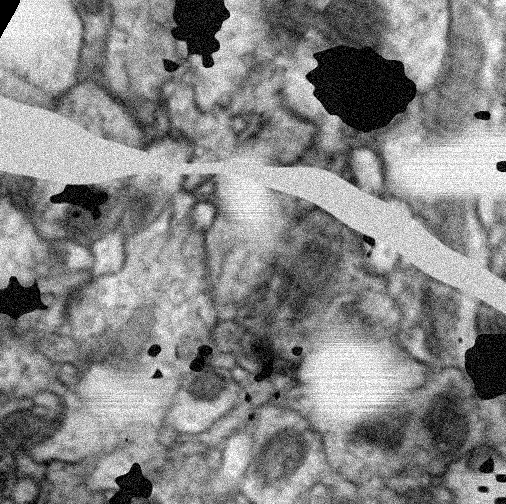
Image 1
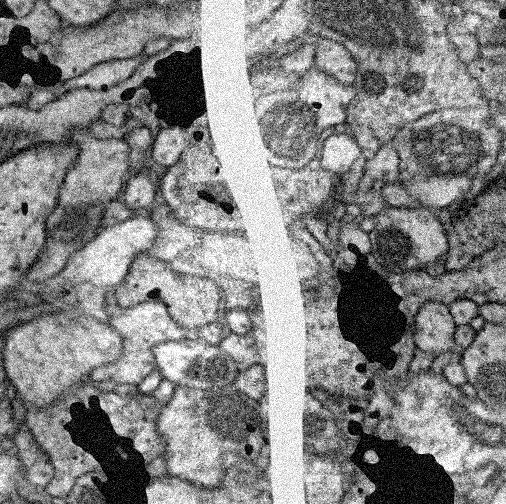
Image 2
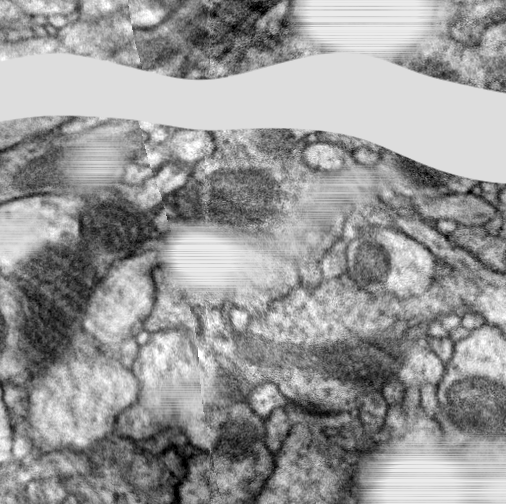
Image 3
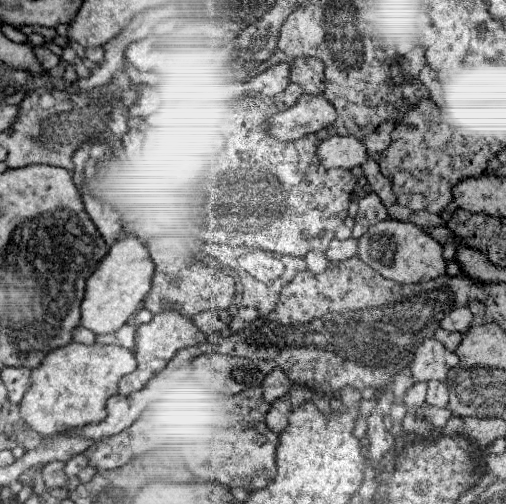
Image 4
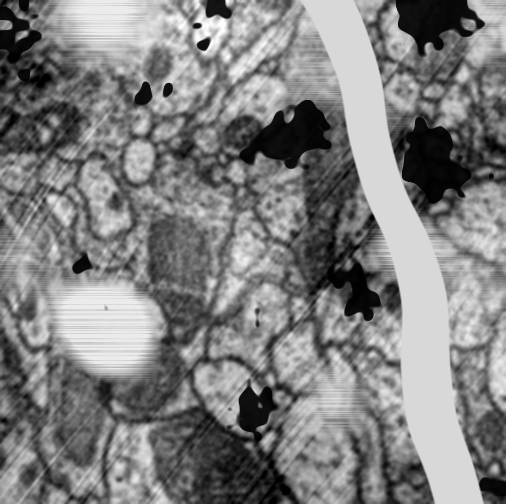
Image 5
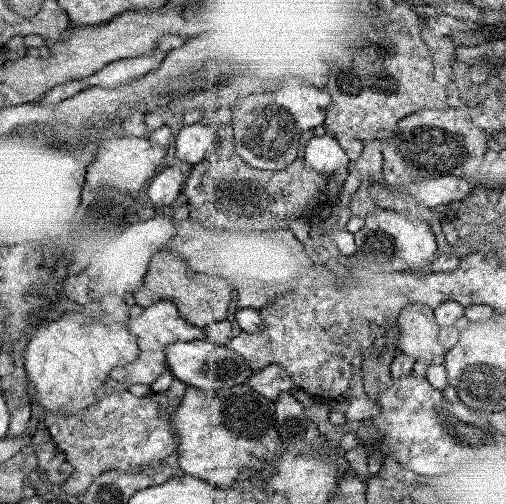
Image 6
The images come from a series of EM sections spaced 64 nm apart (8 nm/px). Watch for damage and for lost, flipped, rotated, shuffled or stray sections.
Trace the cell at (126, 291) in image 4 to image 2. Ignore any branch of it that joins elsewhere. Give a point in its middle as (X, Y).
(104, 261)

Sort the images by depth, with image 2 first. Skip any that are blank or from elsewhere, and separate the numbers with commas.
2, 6, 1, 3, 5, 4

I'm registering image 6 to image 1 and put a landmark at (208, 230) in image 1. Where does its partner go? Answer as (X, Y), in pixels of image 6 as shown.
(254, 308)

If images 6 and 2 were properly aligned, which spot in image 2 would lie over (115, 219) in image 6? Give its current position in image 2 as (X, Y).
(92, 221)

